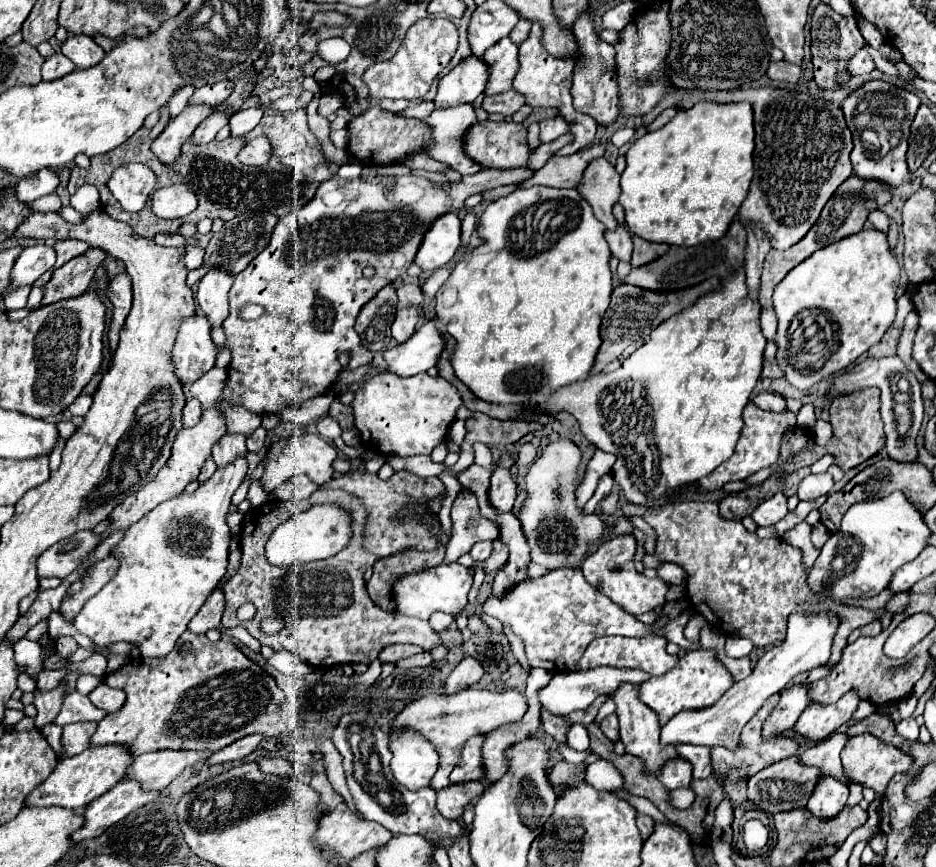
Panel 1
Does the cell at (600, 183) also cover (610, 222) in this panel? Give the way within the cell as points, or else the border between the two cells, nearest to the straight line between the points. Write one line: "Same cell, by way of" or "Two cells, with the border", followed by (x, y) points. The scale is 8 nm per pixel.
Same cell, by way of (604, 203)

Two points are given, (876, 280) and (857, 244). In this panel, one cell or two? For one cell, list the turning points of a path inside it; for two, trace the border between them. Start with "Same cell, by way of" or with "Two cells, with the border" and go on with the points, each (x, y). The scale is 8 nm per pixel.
Same cell, by way of (857, 266)

